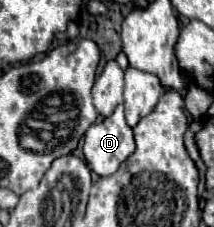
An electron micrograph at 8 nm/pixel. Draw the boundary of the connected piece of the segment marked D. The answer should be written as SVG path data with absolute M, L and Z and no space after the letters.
M117 105L115 111L91 125L83 137L85 141L85 161L91 171L105 177L113 175L119 165L135 151L133 129L125 121L123 105Z

